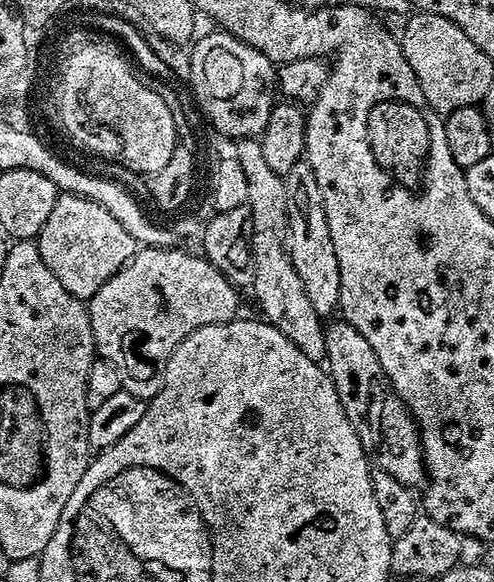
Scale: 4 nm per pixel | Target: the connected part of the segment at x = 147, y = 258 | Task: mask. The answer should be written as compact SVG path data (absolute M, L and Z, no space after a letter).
M180 247L141 248L132 264L125 266L90 302L96 352L103 360L120 368L124 391L140 397L144 402L151 402L160 394L164 372L168 370L174 351L178 351L178 347L182 347L182 343L186 343L194 331L202 331L202 327L229 325L237 320L241 316L239 296L241 294L236 286L231 285L203 256L183 253Z

